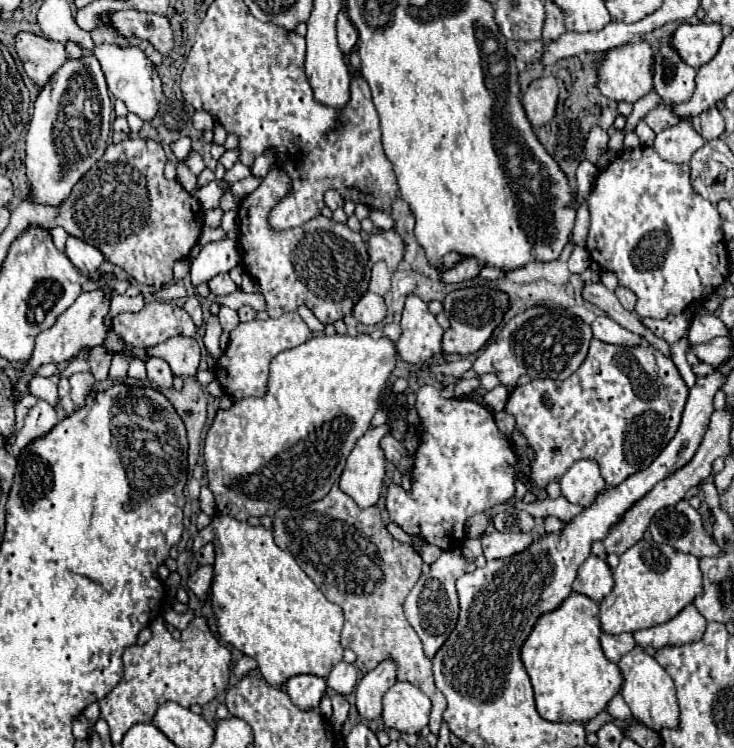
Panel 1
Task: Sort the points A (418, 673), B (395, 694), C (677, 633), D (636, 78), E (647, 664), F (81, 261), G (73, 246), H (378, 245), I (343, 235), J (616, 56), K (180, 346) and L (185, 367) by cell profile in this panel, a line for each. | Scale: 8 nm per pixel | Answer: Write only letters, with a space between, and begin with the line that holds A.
A
B
C
D J
E
F G
H
I
K L

